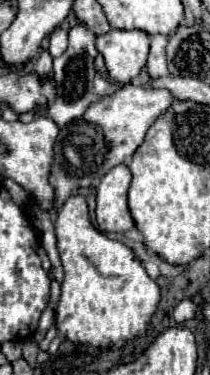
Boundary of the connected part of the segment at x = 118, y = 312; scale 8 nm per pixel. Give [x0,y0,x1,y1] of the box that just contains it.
[54,196,160,348]

